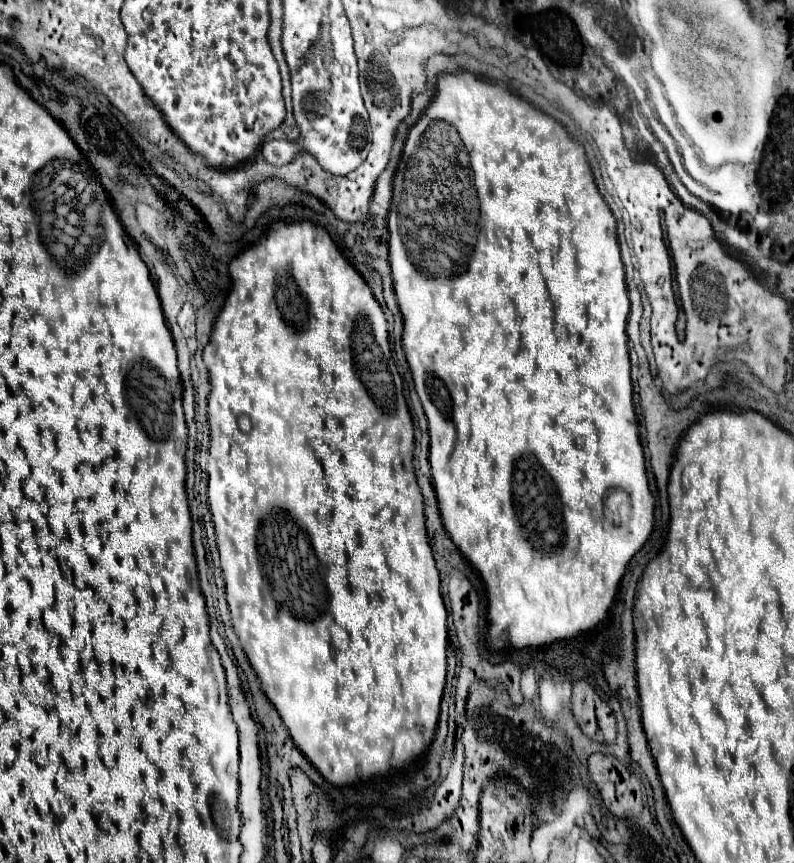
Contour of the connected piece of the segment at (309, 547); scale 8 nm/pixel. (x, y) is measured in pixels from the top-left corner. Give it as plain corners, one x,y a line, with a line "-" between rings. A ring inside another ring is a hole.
274,221
258,243
232,259
228,271
232,289
216,317
210,343
204,349
204,363
212,385
208,397
208,503
216,527
232,625
290,737
332,785
390,775
390,771
402,769
424,753
434,739
446,681
448,625
440,577
426,537
424,497
414,475
414,425
404,399
402,379
392,359
386,317
364,277
342,255
328,231
312,221
-
242,415
250,419
248,433
240,429
238,419

